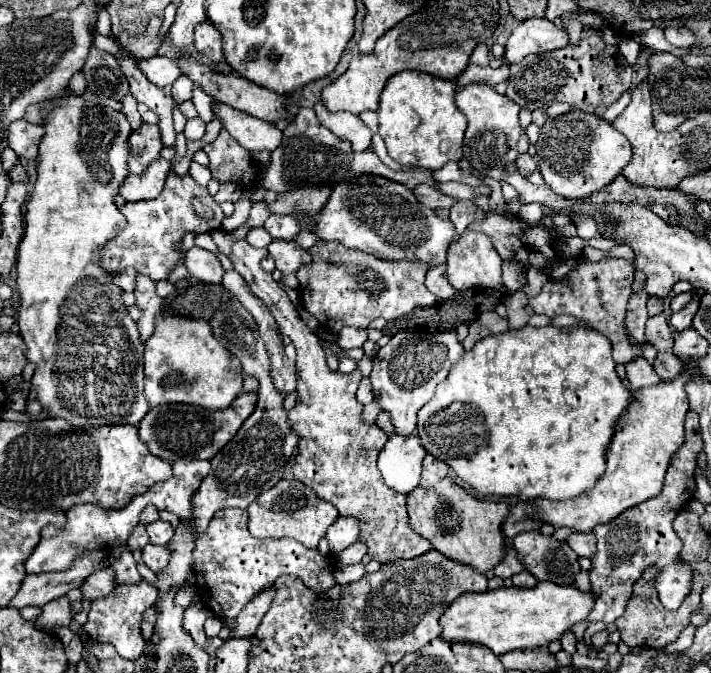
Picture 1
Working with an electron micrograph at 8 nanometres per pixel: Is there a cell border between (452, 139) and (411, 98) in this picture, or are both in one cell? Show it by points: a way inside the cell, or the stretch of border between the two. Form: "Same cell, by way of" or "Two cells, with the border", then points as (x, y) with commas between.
Same cell, by way of (450, 125), (437, 123)

